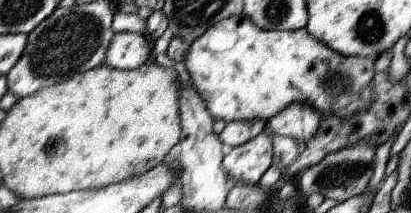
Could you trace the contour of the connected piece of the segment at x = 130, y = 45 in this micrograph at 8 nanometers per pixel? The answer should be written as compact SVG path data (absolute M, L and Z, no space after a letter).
M115 34L106 50L103 64L120 70L136 70L153 59L152 43L147 34Z

